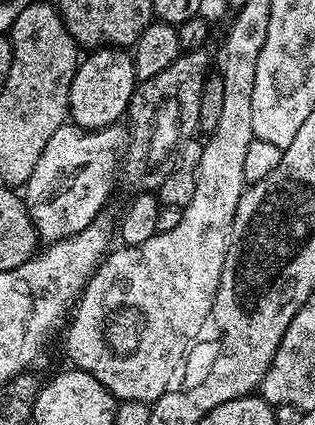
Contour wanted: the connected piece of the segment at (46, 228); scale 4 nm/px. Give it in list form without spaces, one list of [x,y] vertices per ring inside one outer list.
[[[66,124],[62,128],[58,128],[58,132],[54,132],[54,136],[50,136],[50,140],[46,140],[46,148],[42,148],[42,156],[38,156],[38,164],[34,164],[34,172],[30,172],[30,180],[24,183],[22,187],[22,197],[26,208],[32,217],[32,223],[36,229],[39,241],[44,244],[51,244],[69,238],[71,234],[82,232],[82,228],[86,228],[98,215],[105,209],[104,206],[108,202],[108,197],[112,194],[116,182],[118,186],[118,171],[120,170],[120,159],[124,153],[124,149],[128,147],[128,127],[124,124],[114,126],[103,126],[97,130],[84,130],[81,126],[75,124]]]

